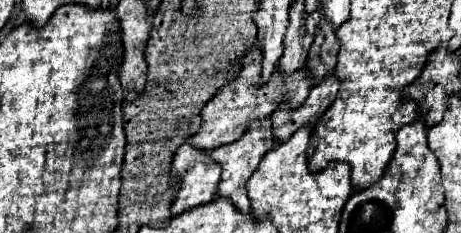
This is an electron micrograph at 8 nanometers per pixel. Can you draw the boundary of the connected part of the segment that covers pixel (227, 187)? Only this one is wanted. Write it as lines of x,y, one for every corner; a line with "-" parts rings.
264,117
264,119
252,119
252,123
248,125
248,129
244,131
244,135
234,141
228,143
224,147
218,147
214,151
210,151
210,157
214,161
218,161
222,165
222,177
218,183
218,193
216,195
226,195
232,199
232,203
240,209
240,211
250,211
250,199
246,193
246,181
252,177
252,173
256,171
260,159
276,145
274,135
272,135
272,119

